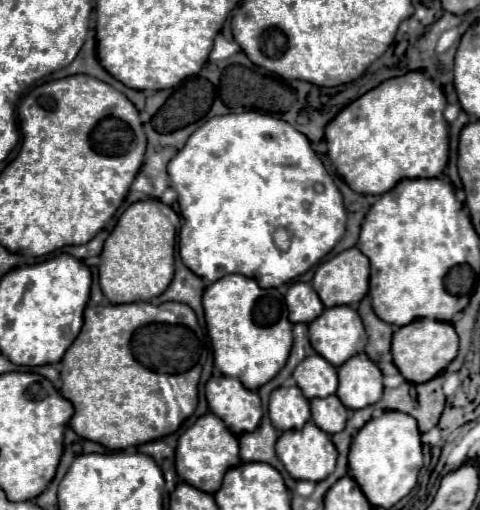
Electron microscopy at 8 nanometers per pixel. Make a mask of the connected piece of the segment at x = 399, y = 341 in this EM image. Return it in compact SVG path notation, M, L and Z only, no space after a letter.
M420 318L394 332L392 340L394 364L400 370L400 374L412 384L428 382L434 376L438 376L438 372L442 372L456 358L456 354L458 354L458 334L450 322L434 322L428 318Z

